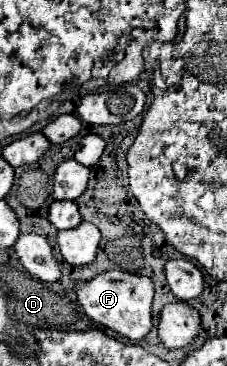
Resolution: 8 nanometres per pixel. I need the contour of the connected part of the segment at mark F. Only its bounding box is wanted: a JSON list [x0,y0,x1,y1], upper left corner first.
[75,271,153,343]

